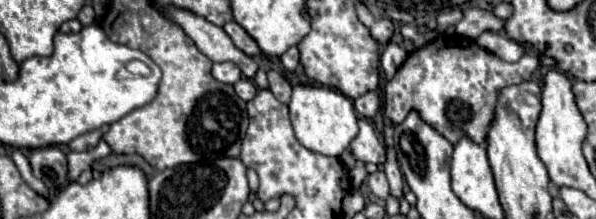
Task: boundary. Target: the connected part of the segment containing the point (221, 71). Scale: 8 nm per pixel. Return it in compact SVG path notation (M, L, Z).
M222 62L222 64L212 66L212 76L222 84L236 84L242 78L242 72L240 72L240 68L236 64Z

